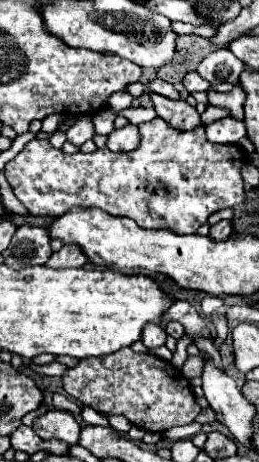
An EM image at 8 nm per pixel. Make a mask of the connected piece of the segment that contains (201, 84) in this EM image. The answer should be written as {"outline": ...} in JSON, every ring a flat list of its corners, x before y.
{"outline":[[189,72,183,80,183,86,187,88,187,92,195,92,195,90,205,90,207,92,211,88,211,84,205,78,201,78,197,72]]}

